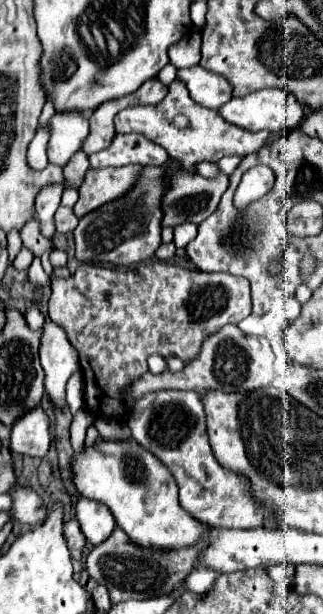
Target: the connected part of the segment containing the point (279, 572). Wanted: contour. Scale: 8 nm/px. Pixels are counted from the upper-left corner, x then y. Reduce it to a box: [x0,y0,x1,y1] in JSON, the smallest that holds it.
[264,563,294,583]

